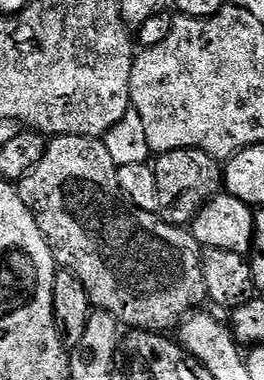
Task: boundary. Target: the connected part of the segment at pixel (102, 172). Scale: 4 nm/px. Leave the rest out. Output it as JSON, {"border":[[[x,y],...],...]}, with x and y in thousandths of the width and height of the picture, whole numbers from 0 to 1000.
{"border":[[[227,353],[178,371],[167,421],[64,482],[61,497],[91,537],[125,550],[208,692],[318,747],[356,816],[409,821],[492,868],[644,874],[708,832],[777,808],[765,803],[784,803],[769,650],[716,603],[655,595],[598,563],[496,542],[447,482],[447,442],[386,363]]]}

